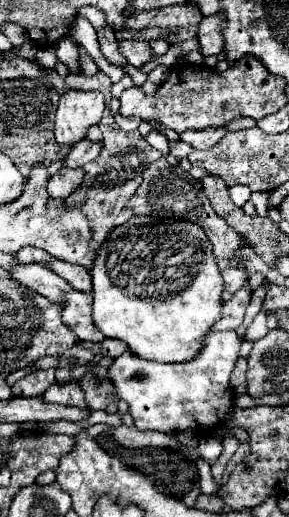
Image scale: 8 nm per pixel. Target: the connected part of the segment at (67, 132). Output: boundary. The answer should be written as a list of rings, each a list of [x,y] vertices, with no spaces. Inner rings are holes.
[[[68,89],[60,95],[54,135],[60,145],[72,145],[86,137],[90,125],[100,123],[104,111],[102,91],[76,91]]]

